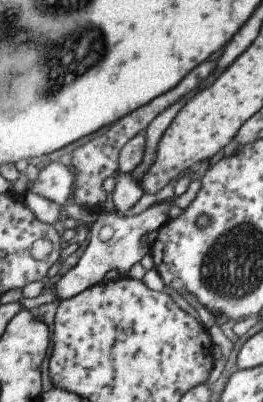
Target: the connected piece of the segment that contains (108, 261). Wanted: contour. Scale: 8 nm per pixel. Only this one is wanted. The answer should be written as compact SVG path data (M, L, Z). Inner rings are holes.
M163 199L134 216L119 216L113 211L101 212L89 226L89 240L87 240L87 246L85 246L83 254L79 256L77 263L55 282L52 287L52 295L58 301L75 296L82 290L101 282L101 278L109 270L117 272L118 276L116 278L129 278L127 276L129 268L135 262L139 262L146 251L149 251L149 245L146 241L141 241L141 236L145 232L157 231L165 221L169 220L167 214L169 206L169 201Z

